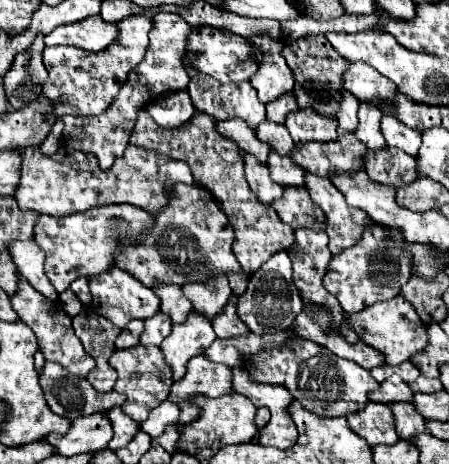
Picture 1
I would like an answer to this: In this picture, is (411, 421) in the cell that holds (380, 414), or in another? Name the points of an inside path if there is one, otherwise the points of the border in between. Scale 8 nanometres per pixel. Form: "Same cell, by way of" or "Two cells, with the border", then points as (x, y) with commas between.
Two cells, with the border (387, 404), (387, 406), (391, 409), (392, 415), (394, 416), (395, 430), (397, 431), (397, 434), (400, 436), (400, 439)

